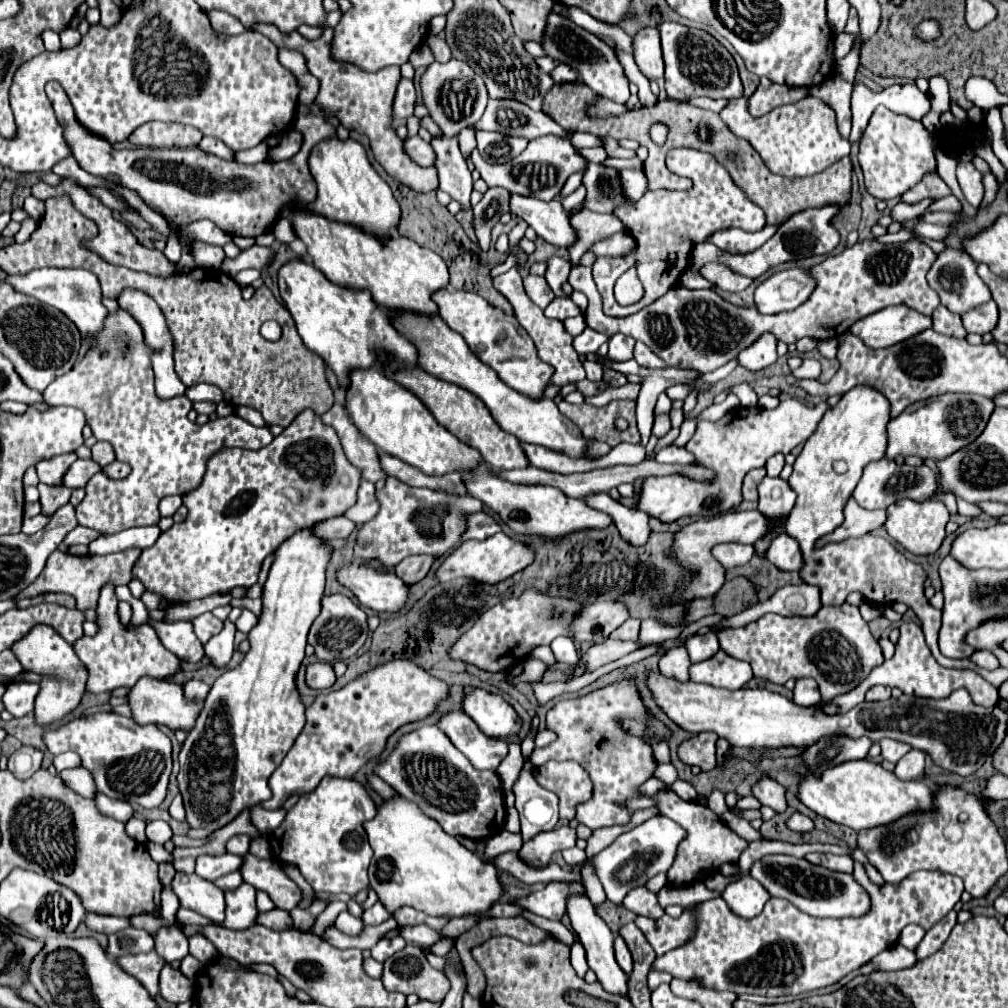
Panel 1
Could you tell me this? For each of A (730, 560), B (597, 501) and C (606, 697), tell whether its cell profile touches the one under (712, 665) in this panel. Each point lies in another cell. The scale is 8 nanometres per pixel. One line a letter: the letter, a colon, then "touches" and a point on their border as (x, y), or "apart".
A: apart
B: apart
C: apart

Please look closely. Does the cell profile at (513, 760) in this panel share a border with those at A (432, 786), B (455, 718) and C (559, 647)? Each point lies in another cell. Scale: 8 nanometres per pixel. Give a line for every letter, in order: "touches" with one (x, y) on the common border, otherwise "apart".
A: touches (500, 780)
B: touches (504, 756)
C: apart

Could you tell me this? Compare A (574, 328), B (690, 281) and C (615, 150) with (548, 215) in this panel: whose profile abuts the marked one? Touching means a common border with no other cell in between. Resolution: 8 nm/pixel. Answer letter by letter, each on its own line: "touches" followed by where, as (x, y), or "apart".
A: apart
B: apart
C: apart

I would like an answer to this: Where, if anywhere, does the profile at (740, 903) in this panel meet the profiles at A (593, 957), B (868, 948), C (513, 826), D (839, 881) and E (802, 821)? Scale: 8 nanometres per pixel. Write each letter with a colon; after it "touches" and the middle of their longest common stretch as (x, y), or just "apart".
A: apart
B: touches (741, 915)
C: apart
D: touches (760, 883)
E: apart

